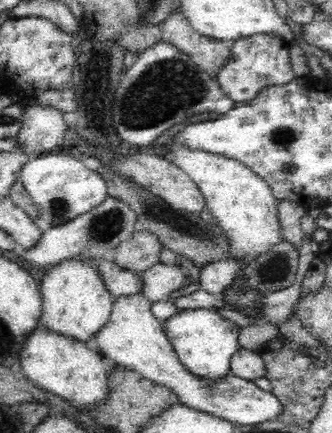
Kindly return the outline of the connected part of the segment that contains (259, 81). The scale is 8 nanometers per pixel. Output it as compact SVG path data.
M254 34L230 44L232 58L216 78L226 98L241 103L252 100L270 86L285 86L298 81L290 62L291 42L276 34Z

